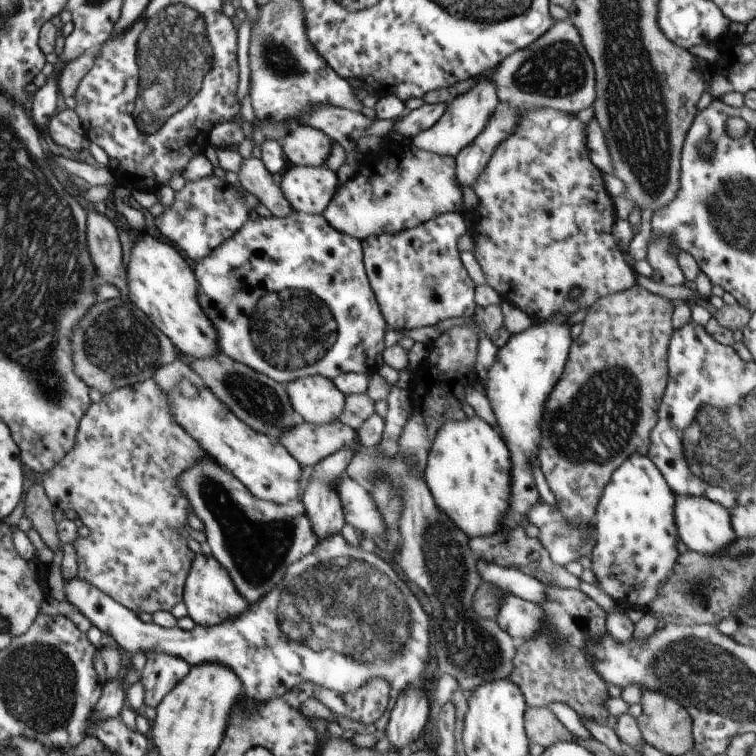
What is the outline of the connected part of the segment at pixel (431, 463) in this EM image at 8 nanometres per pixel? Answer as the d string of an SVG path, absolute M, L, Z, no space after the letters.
M479 417L463 421L446 421L439 428L427 458L423 478L434 497L436 506L470 539L493 535L501 530L503 515L511 503L511 456L496 428Z

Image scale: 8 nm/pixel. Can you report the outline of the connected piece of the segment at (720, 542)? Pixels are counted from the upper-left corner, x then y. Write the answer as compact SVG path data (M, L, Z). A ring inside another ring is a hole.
M676 496L674 512L679 538L690 551L712 556L726 550L737 539L732 528L730 511L706 497Z

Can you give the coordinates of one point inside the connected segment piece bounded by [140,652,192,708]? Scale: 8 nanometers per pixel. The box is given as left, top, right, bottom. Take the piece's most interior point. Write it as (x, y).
(162, 672)

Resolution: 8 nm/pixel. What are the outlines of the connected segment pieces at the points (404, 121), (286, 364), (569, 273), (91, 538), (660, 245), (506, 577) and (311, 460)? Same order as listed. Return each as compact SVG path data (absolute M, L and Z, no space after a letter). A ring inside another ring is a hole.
M424 103L420 108L410 110L406 115L400 117L394 123L392 131L396 134L402 134L404 138L412 139L418 136L418 133L423 133L432 128L440 120L446 107L447 105L442 103L435 105Z
M292 211L285 217L274 217L268 219L260 217L255 222L248 220L238 232L225 240L216 251L198 261L194 270L196 280L199 284L198 300L204 314L215 326L218 334L220 352L229 356L236 362L245 364L257 373L265 374L280 384L287 385L302 377L320 375L334 380L338 375L346 373L364 373L371 376L378 372L379 366L376 356L385 349L384 335L388 330L387 322L381 313L376 295L372 290L367 272L363 263L363 248L361 241L348 236L338 229L332 228L330 223L321 214L313 215Z
M556 109L521 110L519 126L516 128L517 133L503 140L496 147L485 169L478 175L476 182L473 184L474 194L476 194L479 204L471 213L472 217L470 218L472 237L475 241L472 253L480 264L480 268L482 268L486 280L485 284L496 290L502 299L523 310L534 323L548 319L556 313L569 316L580 310L585 312L586 308L594 304L599 298L628 290L637 284L636 276L634 276L635 270L624 259L613 235L613 226L618 216L615 214L613 197L609 195L603 184L602 172L590 160L589 148L586 146L585 126L586 124L576 120L574 115ZM574 288L578 288L581 293L574 300L571 300L570 294L572 294Z
M153 378L119 388L114 392L110 392L110 394L103 394L99 402L94 402L90 410L86 411L86 420L82 420L82 436L78 436L78 448L74 448L74 452L70 452L70 456L66 456L66 460L62 460L62 464L58 464L58 468L54 468L54 472L50 472L50 476L42 475L44 490L56 508L62 509L64 512L76 511L83 524L90 529L88 537L84 538L79 535L72 542L77 555L77 577L93 584L102 593L109 594L116 602L134 611L137 615L140 612L153 614L158 610L170 612L178 602L182 602L185 580L189 575L195 552L190 550L186 544L188 534L184 529L187 524L187 516L193 511L190 508L191 504L188 499L182 494L177 485L177 478L196 461L200 462L207 456L208 454L201 447L201 444L198 444L198 441L194 440L189 432L186 432L180 425L175 423L169 412L167 393L161 390Z
M652 234L646 258L653 268L651 278L660 284L666 284L666 286L687 284L682 269L678 265L677 258L670 256L670 250L677 251L677 248L671 244L669 237L659 237L656 239Z
M477 560L477 571L486 582L502 587L502 590L510 595L539 605L543 605L547 601L548 585L516 568L504 568Z
M340 420L323 425L302 422L283 433L277 441L307 470L336 451L352 448L356 433Z

